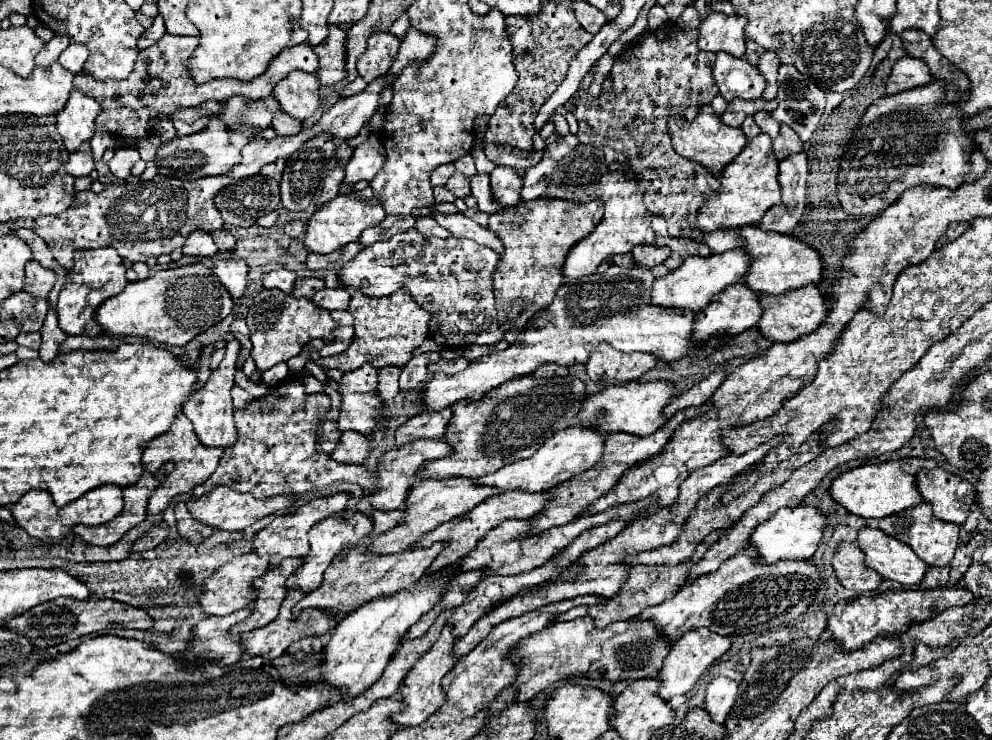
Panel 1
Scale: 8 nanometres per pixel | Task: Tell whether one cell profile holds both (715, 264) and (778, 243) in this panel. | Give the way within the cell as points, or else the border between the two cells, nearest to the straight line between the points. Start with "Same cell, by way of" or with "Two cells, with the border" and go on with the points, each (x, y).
Two cells, with the border (742, 247), (749, 253), (749, 256), (751, 257), (751, 265), (749, 268), (749, 272), (747, 272), (744, 281)

